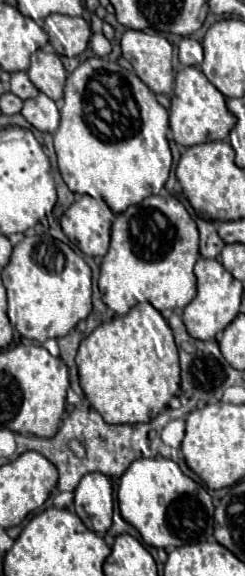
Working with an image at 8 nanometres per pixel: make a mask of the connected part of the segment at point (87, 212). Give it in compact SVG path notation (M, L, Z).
M83 195L61 217L61 229L85 255L103 257L115 215L103 199Z

